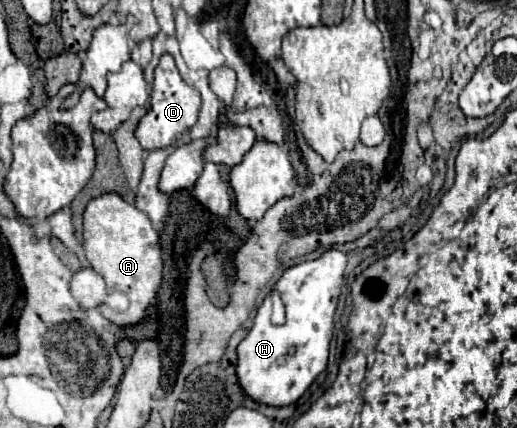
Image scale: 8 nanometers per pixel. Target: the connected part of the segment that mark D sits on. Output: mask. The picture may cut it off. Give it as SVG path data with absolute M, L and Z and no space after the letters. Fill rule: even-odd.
M170 54L160 56L160 64L154 68L154 86L150 92L150 110L140 120L136 128L136 138L144 150L158 150L166 148L172 142L176 142L194 122L198 120L200 110L200 94L192 86L188 86L174 64L174 58Z

